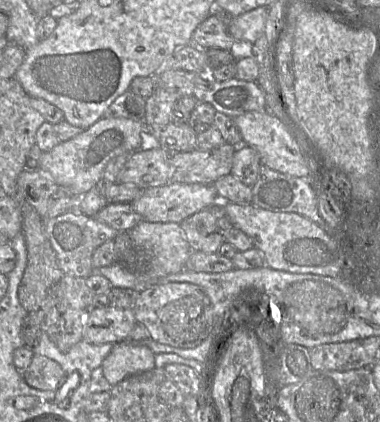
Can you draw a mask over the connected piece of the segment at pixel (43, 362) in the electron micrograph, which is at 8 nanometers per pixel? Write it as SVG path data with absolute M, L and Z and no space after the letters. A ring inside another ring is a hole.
M35 354L23 374L30 387L38 390L52 390L63 378L64 371L56 361L44 355Z

